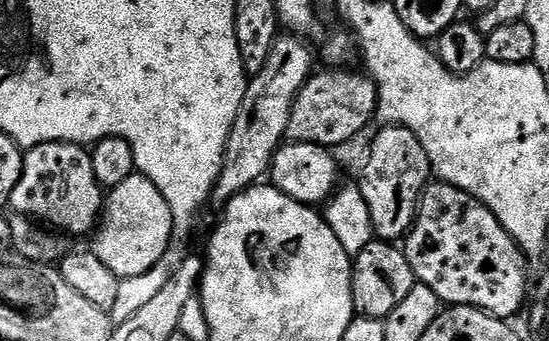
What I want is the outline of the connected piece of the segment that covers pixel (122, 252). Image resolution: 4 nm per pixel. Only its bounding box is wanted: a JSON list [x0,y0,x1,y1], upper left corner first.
[93,174,175,280]

